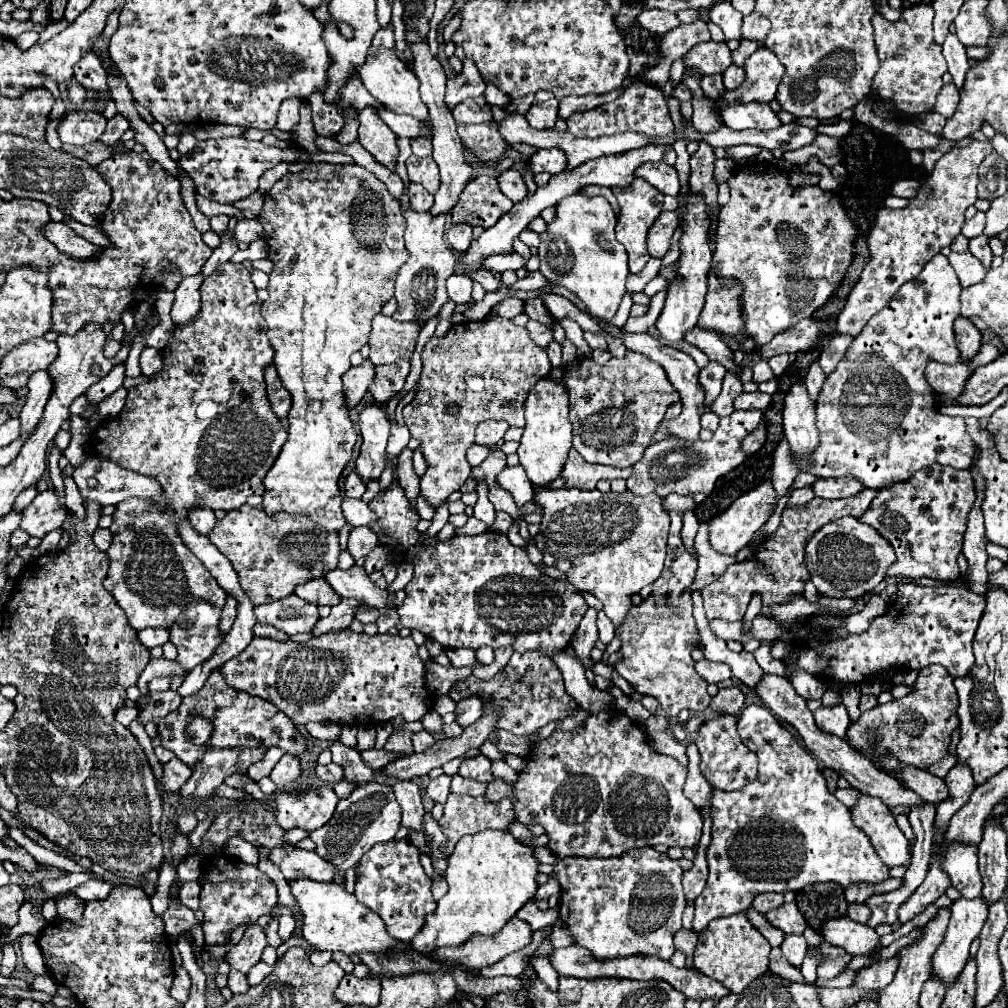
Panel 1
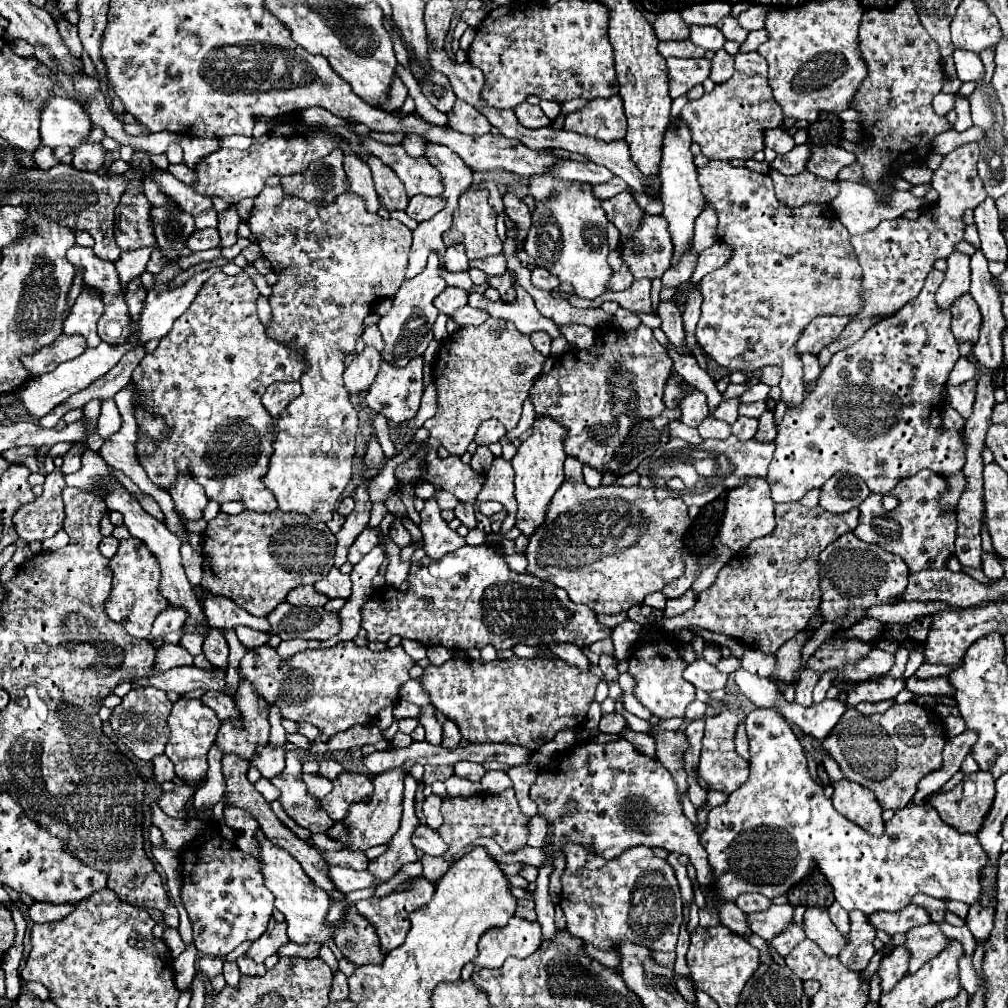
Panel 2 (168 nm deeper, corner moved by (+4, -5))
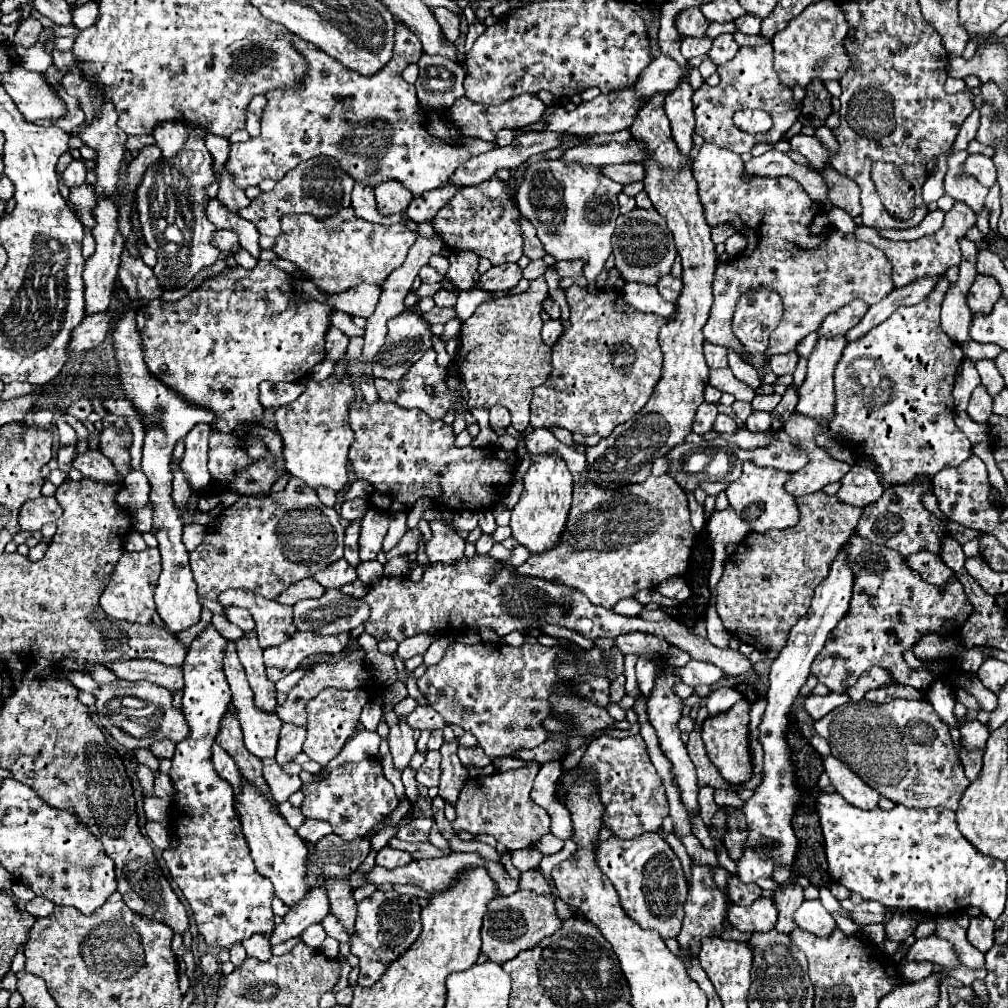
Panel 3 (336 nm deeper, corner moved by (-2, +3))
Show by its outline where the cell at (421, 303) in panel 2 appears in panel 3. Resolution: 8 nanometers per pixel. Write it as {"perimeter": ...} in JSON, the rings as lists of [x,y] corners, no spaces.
{"perimeter":[[[424,297],[416,303],[420,307],[418,313],[412,313],[412,311],[404,311],[400,313],[398,317],[390,319],[388,321],[388,333],[386,333],[386,343],[382,345],[382,349],[376,353],[374,361],[372,361],[372,377],[382,377],[382,379],[388,379],[388,381],[394,381],[394,379],[400,379],[408,369],[410,365],[414,365],[422,353],[426,349],[432,347],[432,331],[430,331],[430,323],[426,323],[422,319],[422,313],[430,311],[434,307],[434,301],[432,297]]]}

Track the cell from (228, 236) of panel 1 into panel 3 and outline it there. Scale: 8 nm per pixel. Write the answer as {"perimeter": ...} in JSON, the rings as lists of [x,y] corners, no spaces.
{"perimeter":[[[226,169],[220,171],[220,191],[218,191],[218,201],[222,201],[222,205],[226,205],[232,213],[236,213],[238,209],[246,207],[250,203],[250,199],[244,195],[244,191],[230,179],[230,173]]]}

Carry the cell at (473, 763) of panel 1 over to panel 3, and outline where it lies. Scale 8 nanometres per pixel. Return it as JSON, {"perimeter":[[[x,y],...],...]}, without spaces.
{"perimeter":[[[458,747],[458,757],[460,761],[466,765],[466,763],[472,763],[476,767],[486,767],[490,765],[490,759],[482,753],[482,747]]]}

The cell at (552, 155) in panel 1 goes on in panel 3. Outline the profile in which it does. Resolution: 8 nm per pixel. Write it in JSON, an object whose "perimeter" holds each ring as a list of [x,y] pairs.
{"perimeter":[[[606,165],[602,167],[602,173],[620,185],[628,185],[634,181],[644,181],[646,169],[642,165]]]}

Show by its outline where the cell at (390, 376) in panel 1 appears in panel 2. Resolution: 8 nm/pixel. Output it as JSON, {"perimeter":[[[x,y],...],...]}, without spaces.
{"perimeter":[[[414,357],[406,367],[396,367],[392,363],[382,363],[376,381],[370,385],[368,395],[366,395],[366,403],[370,409],[374,409],[376,413],[382,413],[384,417],[388,417],[394,423],[400,421],[408,421],[416,415],[418,407],[420,407],[420,397],[424,393],[422,387],[422,357]]]}

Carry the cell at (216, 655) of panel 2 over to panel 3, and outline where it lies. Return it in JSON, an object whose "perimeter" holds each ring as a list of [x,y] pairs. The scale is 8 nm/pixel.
{"perimeter":[[[230,641],[230,645],[226,647],[226,659],[224,659],[224,673],[226,673],[226,679],[228,679],[228,685],[230,685],[230,691],[232,691],[232,705],[236,707],[236,717],[240,721],[240,727],[244,731],[244,743],[246,743],[246,749],[260,757],[260,759],[268,759],[268,757],[274,757],[276,753],[276,745],[278,745],[278,729],[282,725],[282,721],[278,719],[276,713],[266,713],[262,709],[258,709],[254,705],[254,699],[252,699],[252,693],[250,693],[250,687],[248,687],[248,681],[246,681],[246,673],[238,661],[238,655],[234,653],[234,641]]]}

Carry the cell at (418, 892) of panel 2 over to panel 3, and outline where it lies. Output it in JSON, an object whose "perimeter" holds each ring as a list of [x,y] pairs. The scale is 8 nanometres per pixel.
{"perimeter":[[[374,891],[372,897],[358,903],[358,917],[354,925],[354,935],[350,937],[350,953],[360,959],[360,987],[372,987],[392,961],[402,957],[410,945],[422,933],[420,911],[428,905],[424,899],[398,895],[396,891]]]}

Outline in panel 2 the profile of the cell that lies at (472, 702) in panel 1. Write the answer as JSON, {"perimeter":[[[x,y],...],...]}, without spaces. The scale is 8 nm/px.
{"perimeter":[[[446,719],[444,721],[444,739],[442,739],[442,743],[444,743],[444,747],[456,747],[458,743],[460,743],[460,729],[456,727],[456,723],[454,721],[450,721],[450,719]]]}

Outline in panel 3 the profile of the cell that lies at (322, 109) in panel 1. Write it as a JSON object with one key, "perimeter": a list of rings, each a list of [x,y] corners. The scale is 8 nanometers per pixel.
{"perimeter":[[[356,183],[354,191],[352,191],[352,207],[354,207],[354,213],[358,213],[358,217],[360,217],[360,219],[366,219],[366,221],[384,223],[384,225],[404,223],[404,221],[406,221],[404,215],[382,217],[382,215],[374,209],[374,189],[372,189],[372,187],[362,187],[360,183]]]}

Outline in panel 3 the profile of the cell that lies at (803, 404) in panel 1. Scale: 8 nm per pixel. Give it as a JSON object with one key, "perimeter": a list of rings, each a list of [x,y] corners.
{"perimeter":[[[712,143],[700,147],[692,165],[708,225],[728,223],[748,239],[746,249],[736,259],[720,263],[716,269],[714,305],[704,327],[706,341],[730,347],[742,357],[742,347],[734,341],[730,321],[738,297],[758,285],[770,285],[784,301],[784,317],[770,335],[768,357],[794,351],[798,341],[818,331],[822,321],[846,303],[862,299],[874,305],[894,289],[892,265],[878,247],[858,241],[854,235],[844,235],[834,227],[826,227],[820,235],[810,235],[810,223],[822,209],[810,201],[798,181],[790,177],[754,177],[744,181],[742,169],[740,155]]]}

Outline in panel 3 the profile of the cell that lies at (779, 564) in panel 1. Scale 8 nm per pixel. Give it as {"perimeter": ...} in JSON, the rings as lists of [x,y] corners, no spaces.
{"perimeter":[[[816,491],[798,497],[800,521],[794,529],[770,529],[766,533],[748,533],[726,559],[724,573],[716,585],[716,611],[728,633],[758,651],[782,649],[798,617],[810,609],[814,585],[826,577],[834,553],[846,545],[850,533],[862,515],[860,507],[846,505],[834,495]]]}

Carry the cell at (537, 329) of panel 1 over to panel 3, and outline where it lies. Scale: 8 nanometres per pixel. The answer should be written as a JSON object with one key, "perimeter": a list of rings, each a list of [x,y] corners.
{"perimeter":[[[548,319],[546,323],[544,323],[544,329],[542,329],[542,339],[544,339],[544,343],[546,345],[554,345],[556,341],[558,341],[558,337],[564,333],[564,327],[562,327],[562,323],[558,321],[558,319]]]}

